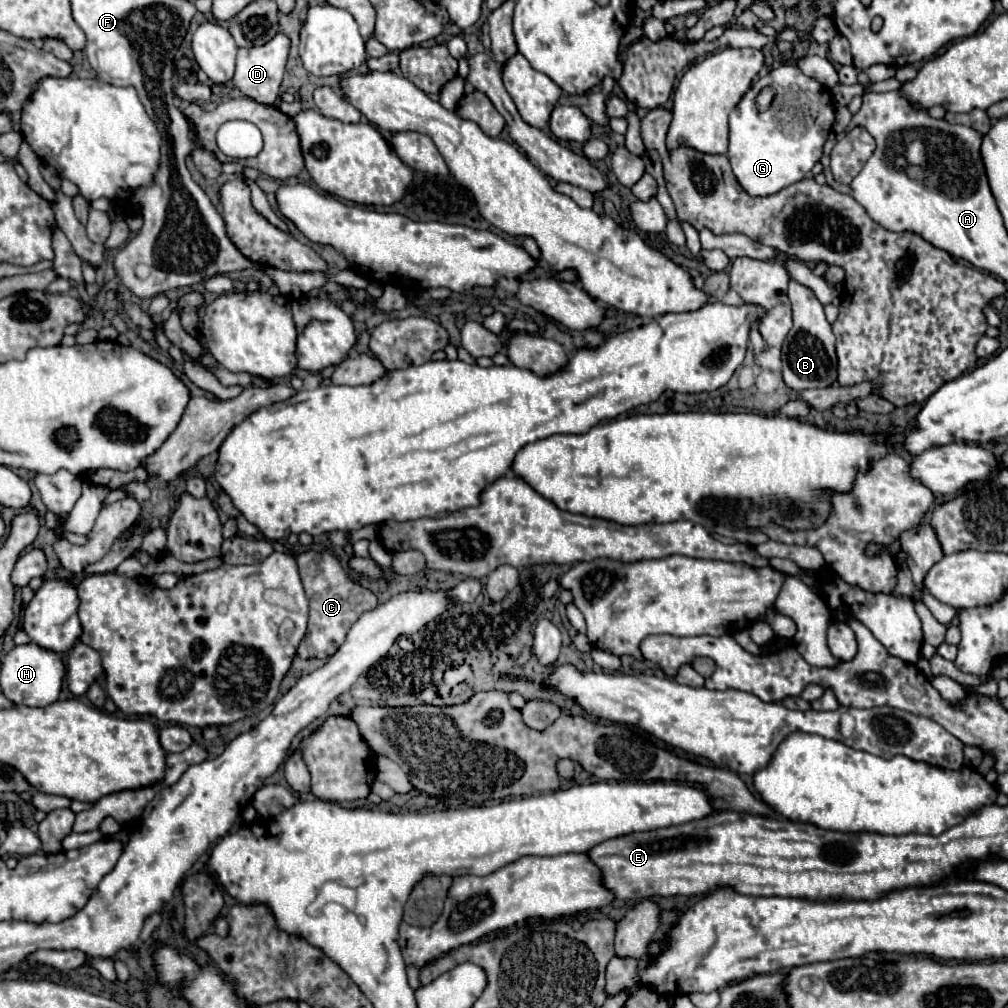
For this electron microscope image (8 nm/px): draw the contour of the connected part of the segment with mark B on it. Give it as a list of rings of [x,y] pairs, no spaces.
[[[790,281],[788,297],[792,301],[794,313],[794,329],[790,329],[784,345],[782,345],[782,375],[784,383],[794,391],[804,391],[812,387],[830,387],[836,383],[838,359],[834,351],[834,333],[830,323],[826,321],[822,303],[814,297],[814,293],[800,285],[798,281]]]

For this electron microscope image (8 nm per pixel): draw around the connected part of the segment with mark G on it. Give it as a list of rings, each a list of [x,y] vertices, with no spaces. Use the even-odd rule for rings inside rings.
[[[782,65],[758,79],[730,113],[728,159],[738,183],[752,197],[772,195],[796,181],[802,181],[822,157],[822,147],[834,123],[834,101],[830,91],[816,83],[816,79],[806,77],[802,71],[798,71],[794,79],[794,75],[788,73],[788,67],[790,65]],[[768,85],[776,85],[778,95],[770,109],[758,111],[756,95]],[[794,85],[798,85],[798,95],[784,95],[790,93],[790,87]]]

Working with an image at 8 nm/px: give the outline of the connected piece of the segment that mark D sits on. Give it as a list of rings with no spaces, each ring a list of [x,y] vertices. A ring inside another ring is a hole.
[[[278,33],[272,41],[268,41],[262,47],[252,47],[252,49],[238,49],[238,59],[236,59],[236,73],[232,77],[232,83],[250,99],[264,103],[264,105],[274,105],[274,99],[278,97],[286,59],[290,51],[290,41],[284,33]]]

